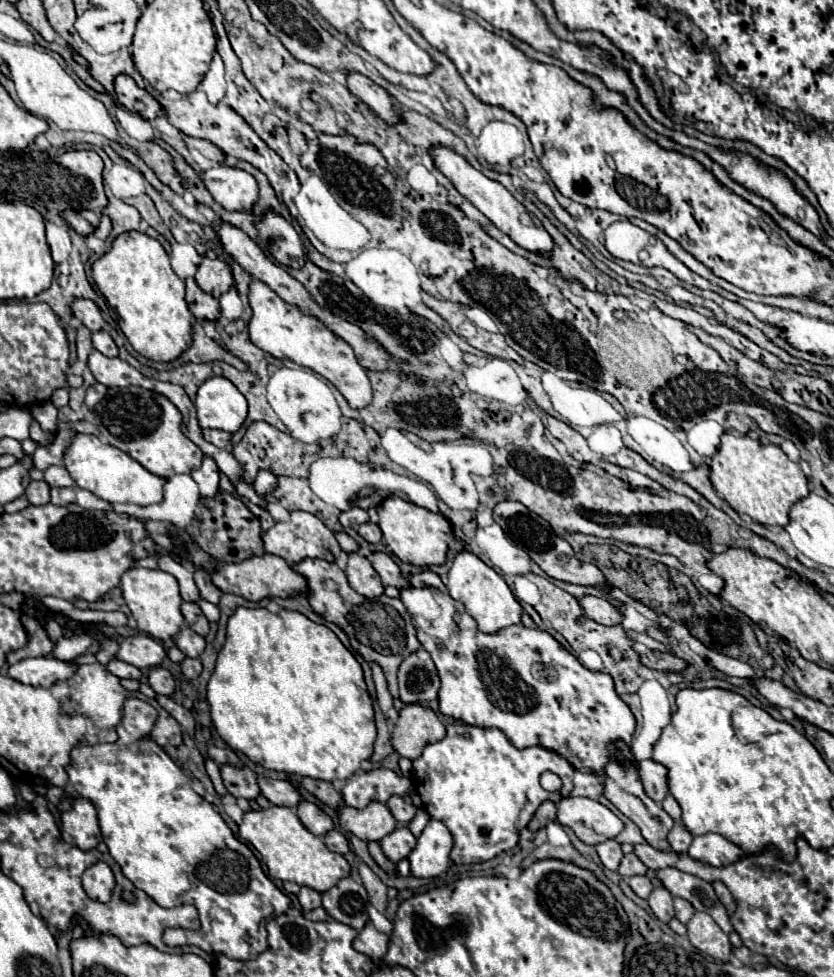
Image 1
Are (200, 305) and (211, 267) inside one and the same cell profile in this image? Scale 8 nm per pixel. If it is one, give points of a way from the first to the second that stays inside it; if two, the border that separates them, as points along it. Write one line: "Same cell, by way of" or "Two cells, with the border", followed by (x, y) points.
Two cells, with the border (195, 277), (198, 286), (200, 286), (200, 288), (202, 288), (204, 292), (207, 292), (208, 294), (214, 296), (214, 298), (218, 299)

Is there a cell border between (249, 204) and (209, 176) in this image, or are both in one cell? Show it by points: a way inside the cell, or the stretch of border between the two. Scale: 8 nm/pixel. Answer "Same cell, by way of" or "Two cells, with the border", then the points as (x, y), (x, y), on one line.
Same cell, by way of (251, 195), (239, 177)

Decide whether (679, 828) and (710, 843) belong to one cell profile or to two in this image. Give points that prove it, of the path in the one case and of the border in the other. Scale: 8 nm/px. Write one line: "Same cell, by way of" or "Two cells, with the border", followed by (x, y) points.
Two cells, with the border (687, 853), (689, 847), (692, 845), (692, 840), (694, 839), (694, 836)

